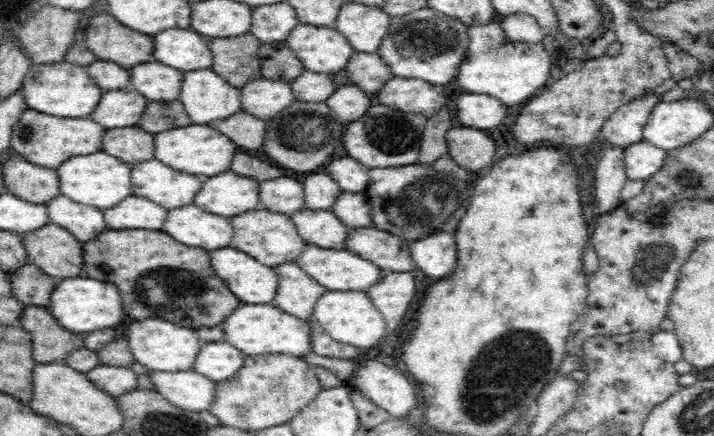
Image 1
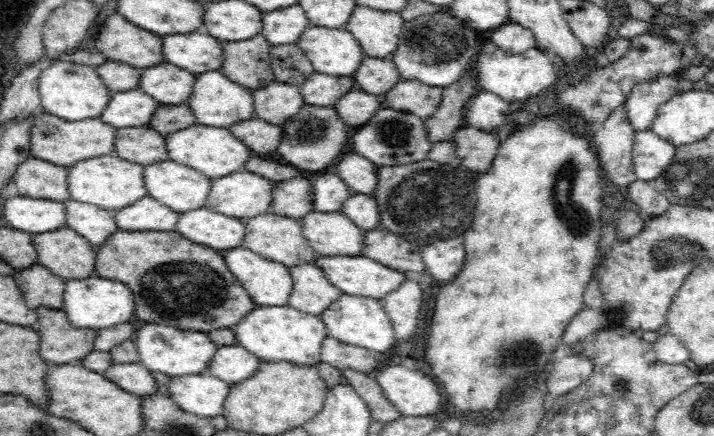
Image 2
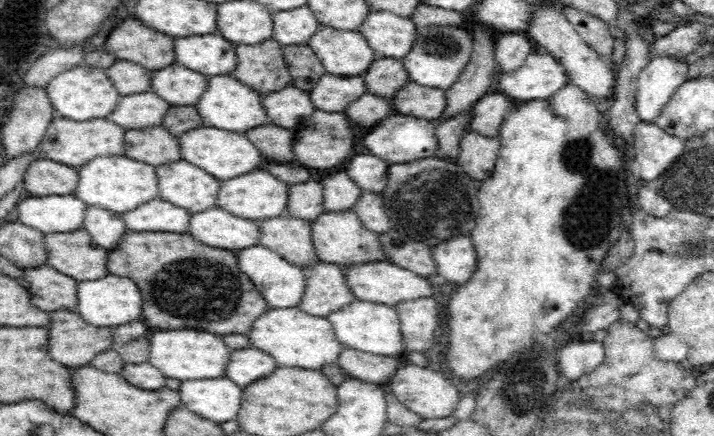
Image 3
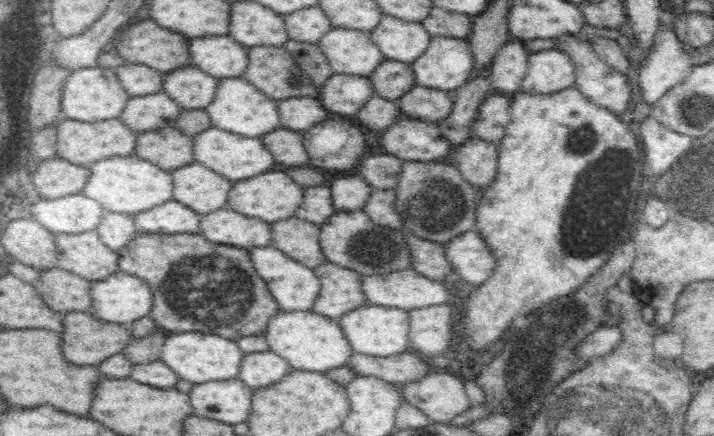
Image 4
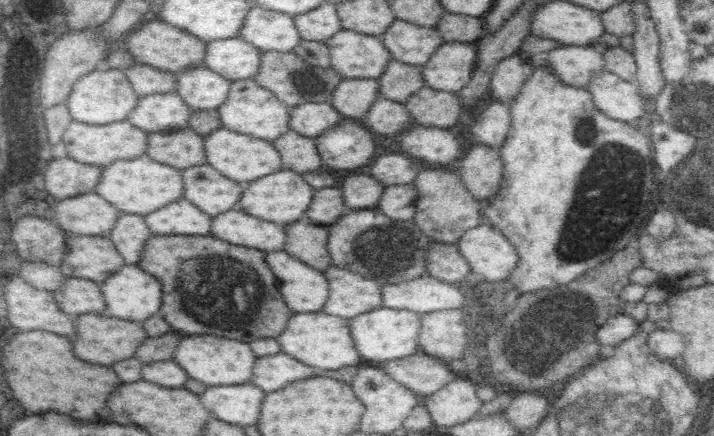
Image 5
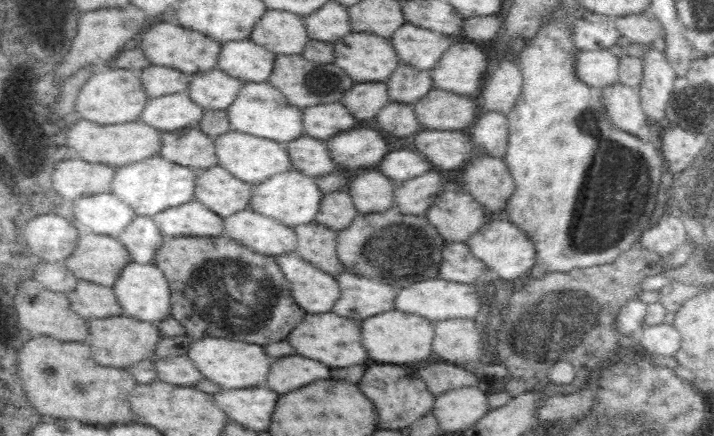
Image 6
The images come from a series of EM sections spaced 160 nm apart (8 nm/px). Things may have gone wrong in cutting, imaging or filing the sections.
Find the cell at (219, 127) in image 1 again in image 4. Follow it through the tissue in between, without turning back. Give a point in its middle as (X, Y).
(287, 146)

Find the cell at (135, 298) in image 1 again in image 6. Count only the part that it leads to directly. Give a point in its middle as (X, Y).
(262, 312)

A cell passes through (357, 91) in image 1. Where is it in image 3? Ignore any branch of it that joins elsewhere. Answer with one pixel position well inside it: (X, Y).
(365, 111)

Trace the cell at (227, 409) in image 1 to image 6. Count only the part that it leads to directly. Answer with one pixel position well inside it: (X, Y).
(330, 419)

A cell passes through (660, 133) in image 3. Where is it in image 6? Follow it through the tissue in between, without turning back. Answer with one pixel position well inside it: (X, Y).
(680, 147)

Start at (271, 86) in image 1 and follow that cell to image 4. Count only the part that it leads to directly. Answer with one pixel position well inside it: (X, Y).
(298, 114)

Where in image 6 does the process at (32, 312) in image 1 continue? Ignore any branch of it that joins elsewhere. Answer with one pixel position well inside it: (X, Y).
(121, 342)

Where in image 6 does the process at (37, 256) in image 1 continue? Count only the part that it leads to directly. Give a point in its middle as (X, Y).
(99, 259)

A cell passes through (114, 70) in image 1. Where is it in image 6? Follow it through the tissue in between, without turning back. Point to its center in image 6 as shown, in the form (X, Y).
(157, 81)

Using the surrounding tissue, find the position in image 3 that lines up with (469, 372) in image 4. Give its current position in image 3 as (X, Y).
(469, 372)

